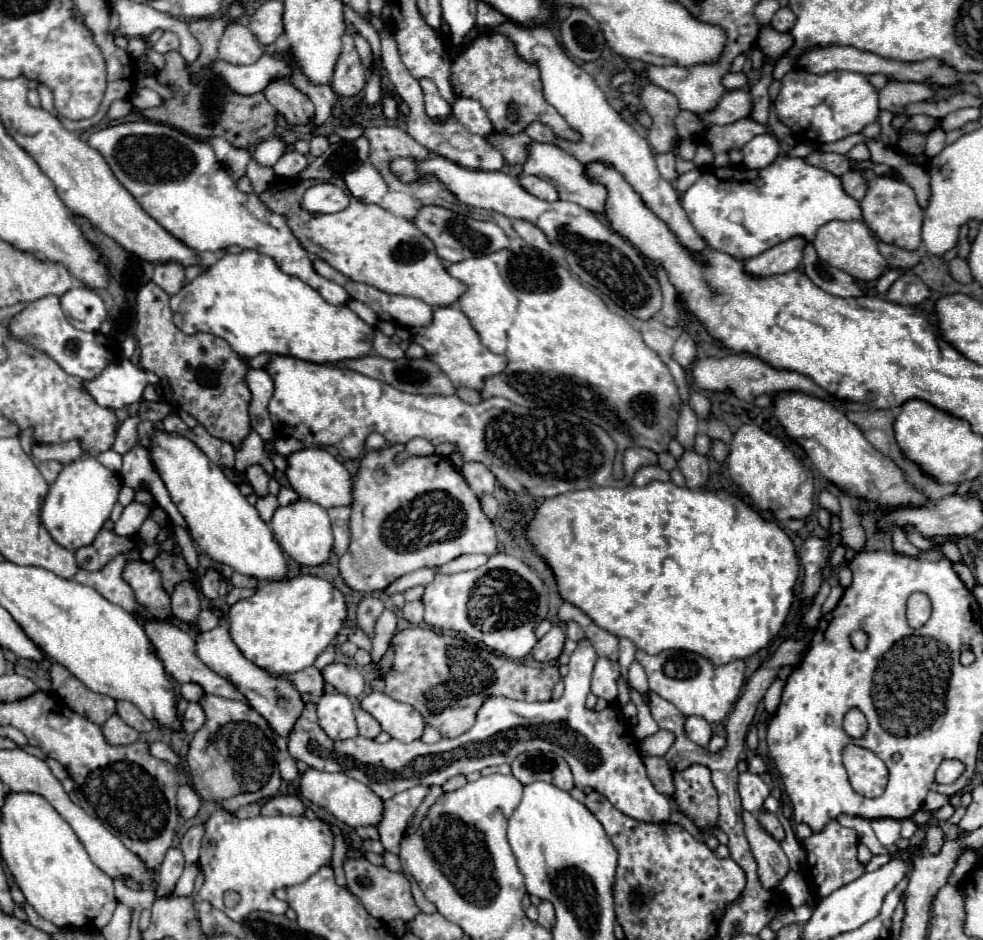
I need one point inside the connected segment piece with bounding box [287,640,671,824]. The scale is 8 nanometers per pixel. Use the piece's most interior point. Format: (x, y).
(602, 753)

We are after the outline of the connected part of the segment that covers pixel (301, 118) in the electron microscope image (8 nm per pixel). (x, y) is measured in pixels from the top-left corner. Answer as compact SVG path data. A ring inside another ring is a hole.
M285 80L271 82L265 88L265 98L291 126L303 126L313 120L315 114L313 102Z

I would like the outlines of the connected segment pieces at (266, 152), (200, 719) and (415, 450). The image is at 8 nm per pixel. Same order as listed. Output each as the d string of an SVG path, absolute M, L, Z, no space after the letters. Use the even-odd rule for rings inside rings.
M277 138L265 140L265 142L261 142L261 144L253 150L253 158L255 158L259 164L263 164L263 166L273 166L273 164L283 156L285 146L287 146L287 144L285 144L283 140L277 140Z
M191 702L185 710L185 716L183 716L183 730L193 734L197 732L201 726L205 724L205 714L201 710L201 706L197 702Z
M413 438L411 442L405 444L405 456L431 456L433 454L433 444L427 442L425 438Z

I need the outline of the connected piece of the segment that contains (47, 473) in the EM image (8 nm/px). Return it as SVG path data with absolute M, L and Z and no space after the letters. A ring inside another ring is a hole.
M49 460L49 462L39 462L37 466L39 466L39 472L43 474L43 478L45 478L49 484L55 482L57 474L59 474L61 468L63 468L59 462L53 462L53 460Z

